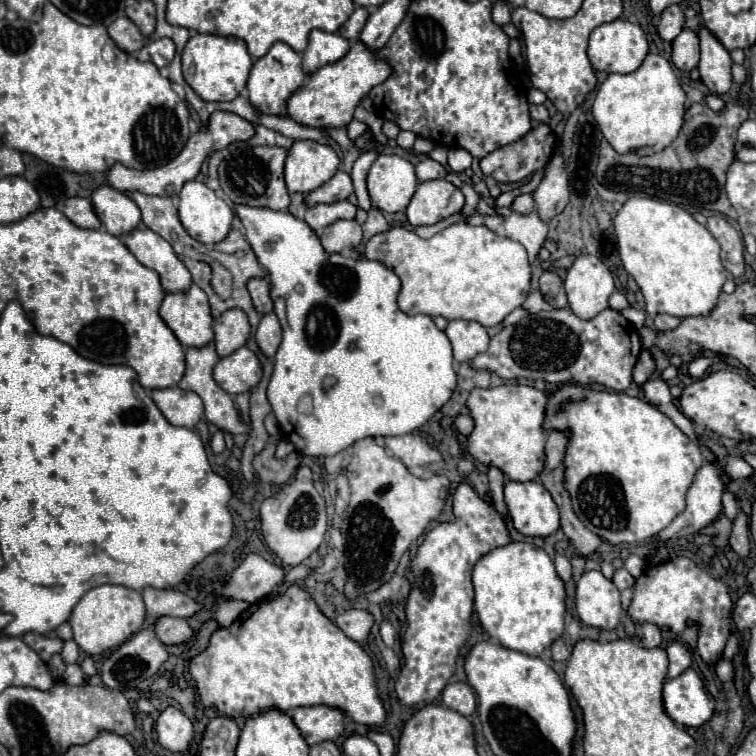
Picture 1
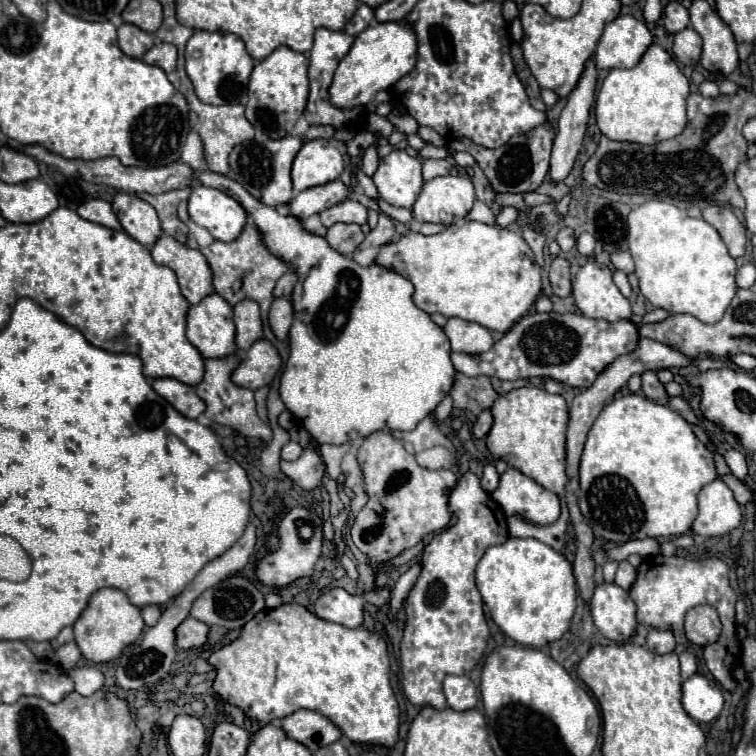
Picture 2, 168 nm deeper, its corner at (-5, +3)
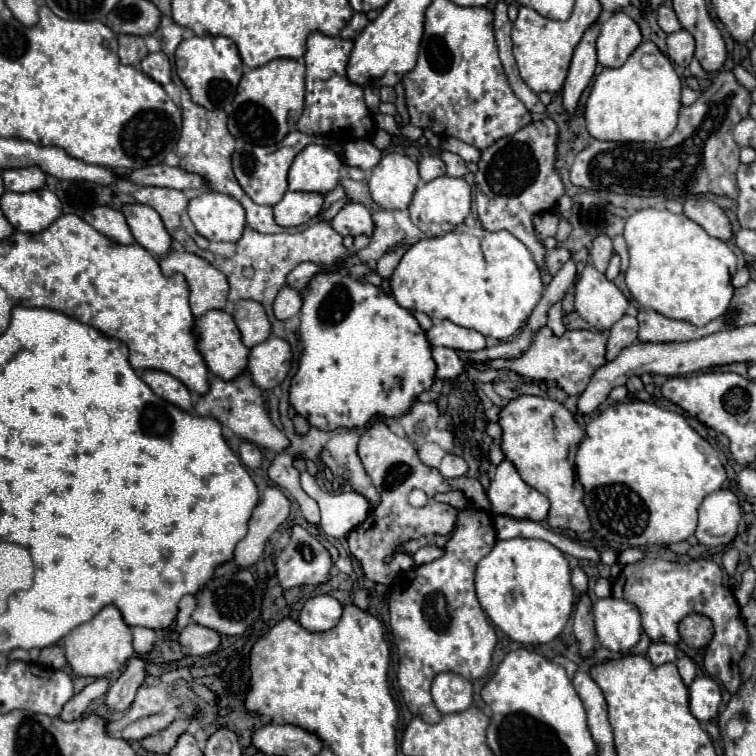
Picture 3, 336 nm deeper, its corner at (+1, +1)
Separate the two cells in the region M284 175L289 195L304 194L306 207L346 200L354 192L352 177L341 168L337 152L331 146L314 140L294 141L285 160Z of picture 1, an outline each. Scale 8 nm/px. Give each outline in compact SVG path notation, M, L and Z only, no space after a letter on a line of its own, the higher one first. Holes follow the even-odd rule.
M295 140L290 147L285 160L284 175L289 195L299 192L308 195L331 180L341 168L341 159L334 149L327 144L320 144L314 140Z
M340 168L331 180L305 195L304 203L306 207L316 206L316 204L333 204L333 202L348 199L353 192L351 175Z

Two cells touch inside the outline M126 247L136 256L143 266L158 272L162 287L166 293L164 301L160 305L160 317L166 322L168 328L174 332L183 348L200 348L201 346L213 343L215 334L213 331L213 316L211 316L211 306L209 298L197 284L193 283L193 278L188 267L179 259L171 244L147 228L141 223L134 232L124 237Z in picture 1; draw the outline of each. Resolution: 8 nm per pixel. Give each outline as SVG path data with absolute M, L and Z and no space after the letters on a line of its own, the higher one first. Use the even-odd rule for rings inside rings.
M141 223L124 237L124 241L143 266L158 272L165 292L187 292L190 289L193 283L191 272L165 238Z
M192 283L187 292L166 293L159 311L185 350L213 343L214 318L209 298L197 284Z

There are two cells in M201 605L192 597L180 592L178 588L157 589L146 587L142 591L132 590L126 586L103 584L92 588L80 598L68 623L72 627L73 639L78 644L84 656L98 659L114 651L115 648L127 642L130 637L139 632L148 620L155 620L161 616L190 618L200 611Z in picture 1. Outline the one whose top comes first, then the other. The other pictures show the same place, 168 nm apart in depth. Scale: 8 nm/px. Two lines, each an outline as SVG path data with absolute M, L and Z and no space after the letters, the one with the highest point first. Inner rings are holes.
M103 584L88 590L74 606L68 619L74 642L78 644L84 656L91 656L94 659L98 659L97 656L100 654L102 658L120 647L143 629L146 622L148 617L141 591L112 584Z
M146 587L141 591L148 620L161 616L190 618L200 611L201 605L192 597L180 592L178 588L157 589Z

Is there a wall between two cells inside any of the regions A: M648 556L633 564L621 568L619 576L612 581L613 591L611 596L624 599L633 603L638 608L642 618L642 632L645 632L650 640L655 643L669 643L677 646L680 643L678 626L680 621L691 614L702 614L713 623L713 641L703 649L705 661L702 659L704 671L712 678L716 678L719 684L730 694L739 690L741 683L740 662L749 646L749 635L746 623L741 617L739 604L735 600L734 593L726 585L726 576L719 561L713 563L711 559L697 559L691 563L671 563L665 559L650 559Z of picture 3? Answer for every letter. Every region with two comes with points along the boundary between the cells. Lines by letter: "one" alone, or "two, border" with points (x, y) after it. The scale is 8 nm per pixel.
A: one

